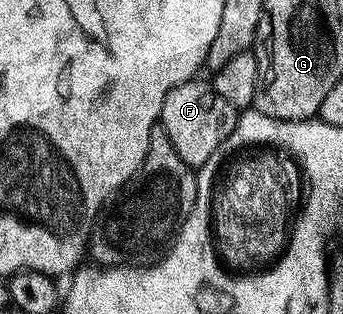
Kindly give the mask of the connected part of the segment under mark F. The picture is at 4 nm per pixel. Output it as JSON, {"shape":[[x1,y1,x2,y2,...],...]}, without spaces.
{"shape":[[195,78,186,80,183,84,178,84,170,89,162,103,160,126,168,134,168,138,176,146,176,152,184,158,184,162,188,162,188,166,192,169,201,170,214,155,219,155,224,138,228,138,232,134,239,115,239,109,234,108,232,102,228,102,227,99,220,98,220,94,216,94,213,83,206,81,205,84,202,78]]}

